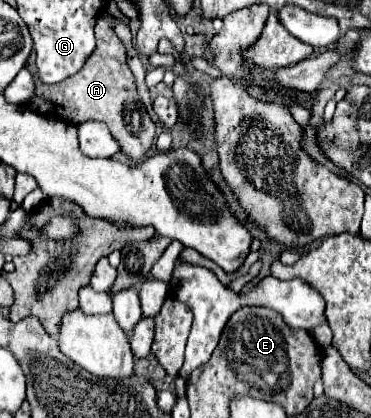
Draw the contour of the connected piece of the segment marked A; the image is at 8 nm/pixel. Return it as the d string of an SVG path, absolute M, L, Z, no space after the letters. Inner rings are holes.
M99 18L99 22L95 24L95 38L97 46L87 58L85 66L77 74L65 78L55 86L43 84L37 76L37 68L27 64L27 70L35 80L35 92L29 98L29 110L43 116L61 118L65 122L71 122L73 126L87 120L101 120L121 144L121 152L125 152L133 160L141 160L153 144L155 124L147 114L145 104L139 100L135 76L127 66L127 48L119 40L107 18Z

